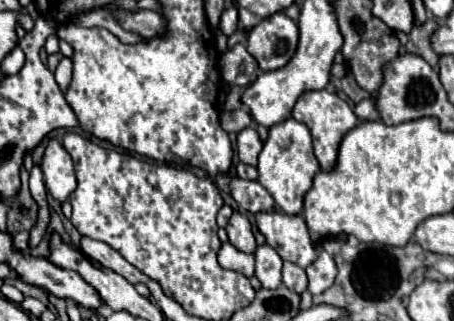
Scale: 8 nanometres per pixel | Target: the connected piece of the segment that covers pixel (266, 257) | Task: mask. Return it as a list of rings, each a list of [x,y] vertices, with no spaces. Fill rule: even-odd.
[[[259,245],[255,251],[255,275],[265,289],[277,289],[281,285],[281,257],[269,245]]]

